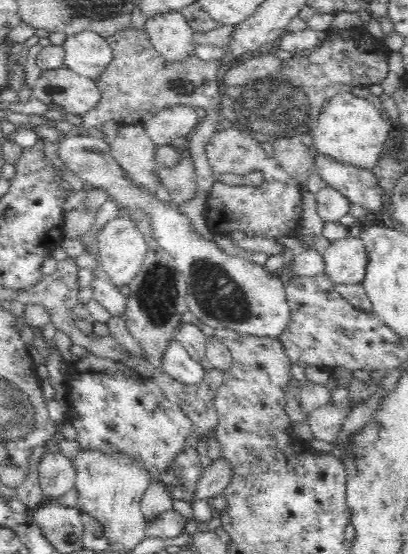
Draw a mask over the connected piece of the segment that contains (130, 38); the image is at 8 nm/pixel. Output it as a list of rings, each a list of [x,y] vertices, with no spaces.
[[[125,27],[119,30],[119,32],[115,32],[113,36],[105,39],[111,45],[113,60],[103,70],[103,74],[95,79],[97,86],[101,89],[102,97],[94,109],[91,109],[85,116],[82,116],[85,128],[103,130],[101,126],[105,122],[111,121],[125,125],[143,124],[156,112],[159,112],[159,109],[178,104],[187,104],[195,108],[201,107],[205,110],[219,106],[222,97],[217,80],[217,70],[221,66],[219,60],[201,60],[195,53],[195,50],[184,59],[179,59],[178,61],[165,59],[153,46],[145,28]]]

